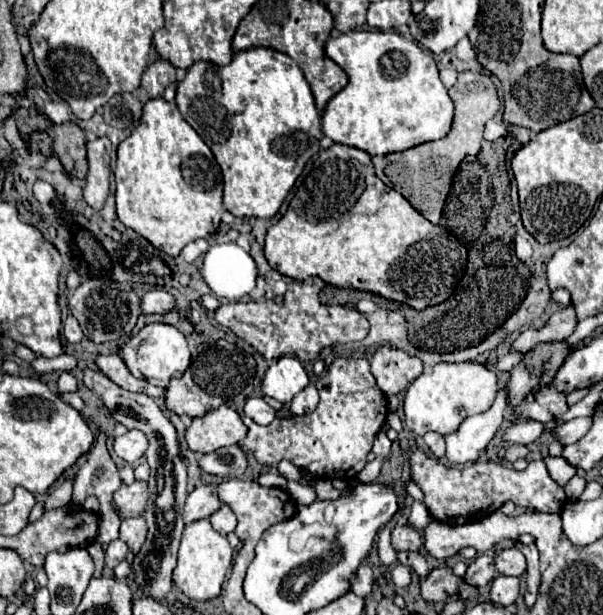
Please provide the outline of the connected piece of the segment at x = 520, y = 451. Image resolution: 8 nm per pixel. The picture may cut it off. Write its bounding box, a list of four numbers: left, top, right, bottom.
[505,444,529,462]

